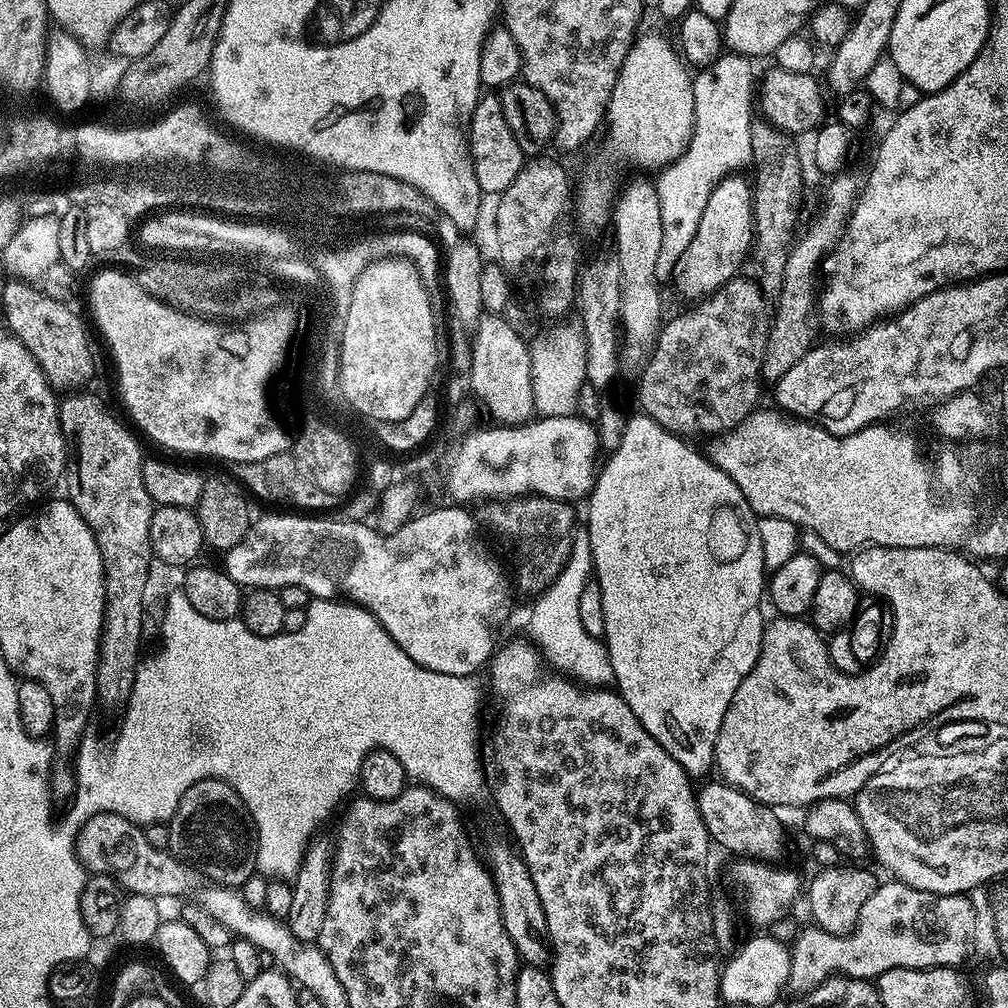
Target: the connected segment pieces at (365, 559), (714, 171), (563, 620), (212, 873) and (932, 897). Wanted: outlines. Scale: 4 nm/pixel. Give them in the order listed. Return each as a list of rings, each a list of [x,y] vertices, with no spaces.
[[[448,506],[452,508],[436,508],[433,512],[424,512],[413,515],[397,533],[389,536],[382,536],[371,523],[361,521],[348,521],[331,518],[331,520],[319,520],[316,514],[296,514],[300,516],[264,516],[255,521],[248,529],[246,538],[238,542],[238,546],[227,549],[223,553],[223,571],[236,584],[247,586],[252,590],[279,590],[286,586],[302,586],[303,590],[309,592],[312,598],[330,600],[333,598],[343,598],[345,601],[359,604],[360,607],[373,612],[378,618],[378,622],[388,631],[390,638],[418,662],[418,666],[426,666],[426,670],[434,670],[438,674],[454,674],[455,676],[471,677],[472,672],[476,672],[485,667],[492,658],[492,653],[498,647],[496,635],[500,632],[500,627],[508,620],[508,615],[512,612],[512,592],[514,593],[514,580],[511,575],[504,573],[504,568],[500,565],[500,560],[484,545],[482,537],[476,533],[476,520],[468,513],[469,509],[464,506]]]
[[[721,54],[708,68],[699,69],[692,76],[692,93],[694,94],[694,130],[686,150],[671,164],[659,169],[654,183],[658,190],[658,206],[662,210],[662,248],[658,254],[656,275],[660,278],[671,277],[678,258],[698,230],[698,222],[702,218],[702,210],[706,210],[706,201],[710,194],[714,194],[714,186],[722,182],[727,176],[744,170],[752,159],[752,108],[754,112],[754,89],[758,84],[757,73],[752,73],[753,61],[747,57],[738,57],[734,54]]]
[[[580,526],[572,533],[572,549],[564,568],[556,579],[535,597],[536,605],[528,616],[531,639],[538,645],[549,665],[558,666],[563,675],[584,686],[608,686],[613,683],[608,649],[597,637],[582,630],[582,618],[578,618],[578,598],[582,598],[584,585],[589,583],[592,571],[592,551],[587,527]]]
[[[199,780],[186,790],[180,805],[172,819],[167,821],[170,830],[168,851],[179,856],[189,865],[195,866],[201,873],[206,872],[217,885],[241,886],[257,871],[256,867],[256,824],[246,810],[242,798],[224,780]]]
[[[889,879],[889,884],[877,883],[874,894],[862,906],[858,922],[852,931],[844,936],[832,934],[815,926],[797,931],[795,940],[791,941],[790,951],[792,965],[787,991],[794,994],[812,992],[825,980],[831,980],[837,974],[849,976],[853,980],[871,981],[881,976],[886,970],[895,968],[951,968],[960,966],[972,948],[972,939],[976,936],[976,908],[967,895],[943,896],[933,892],[914,890],[901,884],[899,880]]]

